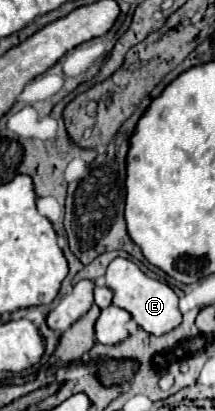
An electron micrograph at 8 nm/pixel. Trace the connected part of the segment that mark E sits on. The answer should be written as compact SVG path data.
M115 258L105 274L105 286L113 292L113 304L127 310L133 316L133 322L145 332L161 336L181 324L181 312L177 308L177 294L163 282L145 276L131 260Z

